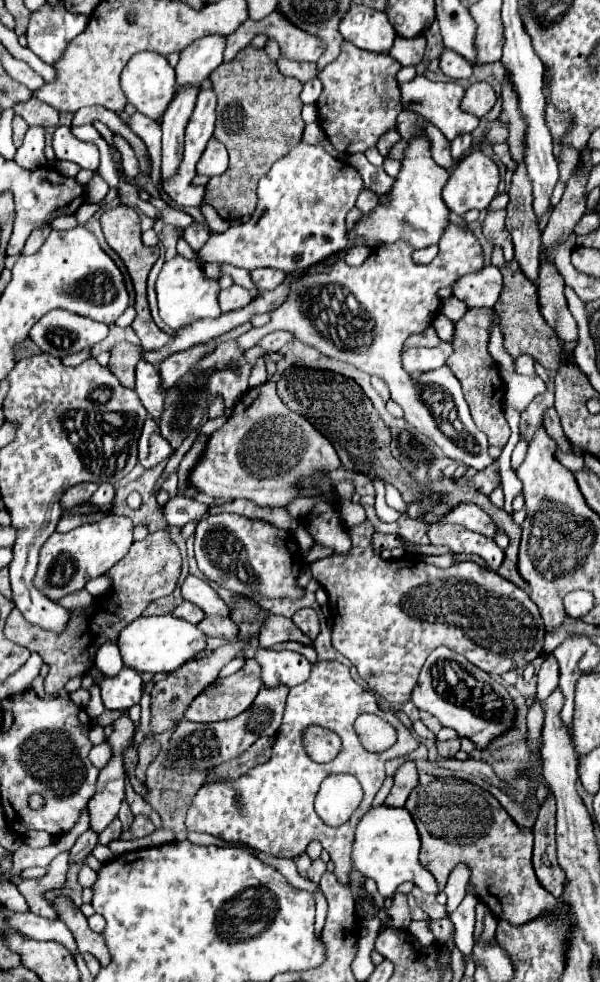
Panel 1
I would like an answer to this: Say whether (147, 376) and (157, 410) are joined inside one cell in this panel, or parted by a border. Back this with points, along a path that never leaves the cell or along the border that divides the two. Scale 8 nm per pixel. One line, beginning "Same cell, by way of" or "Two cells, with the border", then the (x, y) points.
Same cell, by way of (149, 393)

